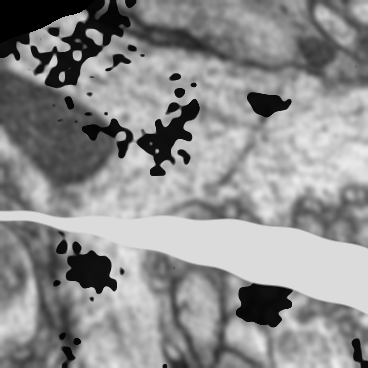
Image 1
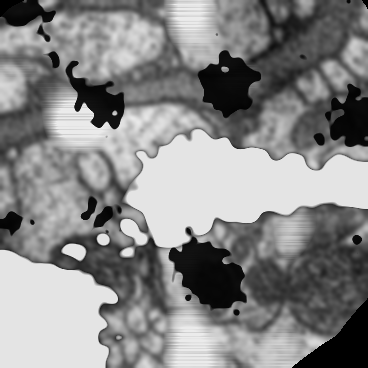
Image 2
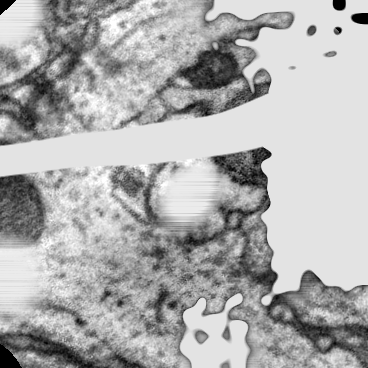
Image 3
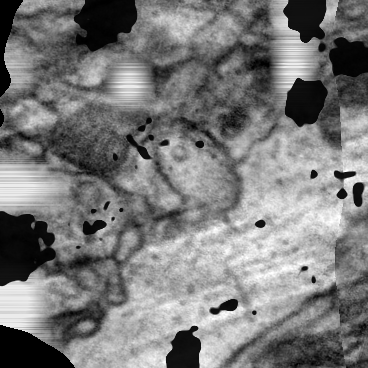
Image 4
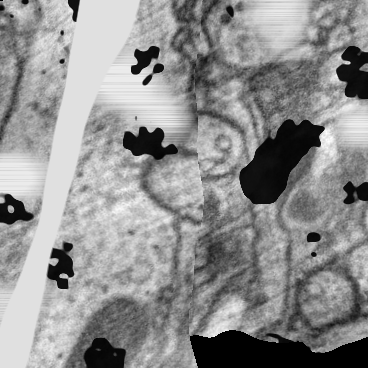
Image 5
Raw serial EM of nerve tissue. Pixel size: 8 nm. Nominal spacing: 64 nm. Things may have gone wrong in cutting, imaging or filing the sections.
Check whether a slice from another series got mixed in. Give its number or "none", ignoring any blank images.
2

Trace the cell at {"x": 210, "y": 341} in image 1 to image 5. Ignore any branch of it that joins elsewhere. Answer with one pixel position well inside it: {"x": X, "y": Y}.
{"x": 182, "y": 182}

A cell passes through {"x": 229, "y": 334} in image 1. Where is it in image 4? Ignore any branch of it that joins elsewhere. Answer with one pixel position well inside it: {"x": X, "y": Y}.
{"x": 141, "y": 177}

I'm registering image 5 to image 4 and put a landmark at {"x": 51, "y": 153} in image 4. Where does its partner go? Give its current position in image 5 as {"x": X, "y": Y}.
{"x": 314, "y": 54}

